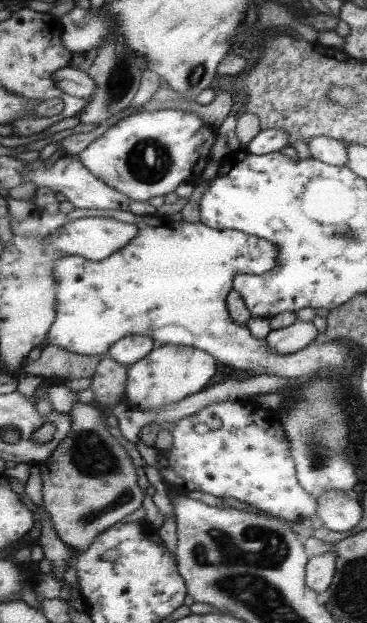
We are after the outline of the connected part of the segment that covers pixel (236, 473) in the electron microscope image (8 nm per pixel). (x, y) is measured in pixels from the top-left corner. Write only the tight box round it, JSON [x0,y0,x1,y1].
[156,399,317,522]

